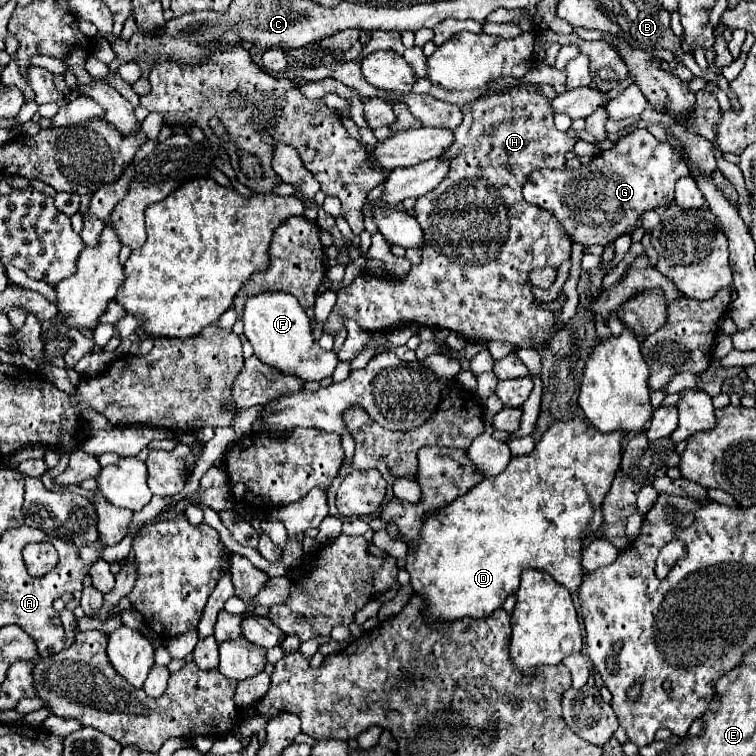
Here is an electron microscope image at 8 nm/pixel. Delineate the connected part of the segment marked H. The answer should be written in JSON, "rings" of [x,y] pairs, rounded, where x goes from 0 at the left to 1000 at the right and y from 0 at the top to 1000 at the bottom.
{"rings":[[[685,111],[675,122],[635,130],[611,140],[614,159],[601,172],[601,190],[587,201],[595,209],[595,225],[590,235],[571,254],[556,259],[548,272],[550,291],[561,307],[558,347],[545,352],[542,360],[526,370],[521,370],[519,362],[500,368],[479,360],[471,365],[463,378],[447,384],[444,405],[429,426],[431,442],[444,444],[455,437],[458,421],[474,423],[474,429],[487,439],[508,439],[529,426],[550,426],[566,434],[593,434],[598,439],[608,439],[608,444],[622,452],[669,450],[685,460],[712,460],[725,455],[735,471],[754,468],[757,439],[749,434],[730,439],[730,426],[738,415],[709,405],[712,399],[701,386],[698,362],[706,354],[738,354],[754,341],[757,320],[733,283],[693,265],[690,246],[706,225],[746,222],[746,206],[759,196],[762,183],[735,172],[730,143],[725,132],[709,122],[709,116],[709,111]]]}

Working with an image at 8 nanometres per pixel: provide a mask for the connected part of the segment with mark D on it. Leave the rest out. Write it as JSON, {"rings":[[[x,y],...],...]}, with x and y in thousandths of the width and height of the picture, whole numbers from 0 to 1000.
{"rings":[[[765,553],[738,558],[717,574],[704,601],[677,606],[667,624],[638,635],[616,656],[606,656],[582,677],[571,680],[556,701],[556,717],[545,717],[537,738],[548,786],[561,794],[561,823],[574,831],[585,823],[648,815],[685,780],[688,759],[698,751],[725,757],[735,770],[759,783],[770,770],[770,712],[796,693],[794,669],[820,616],[820,585],[820,571],[794,574],[786,563]]]}

